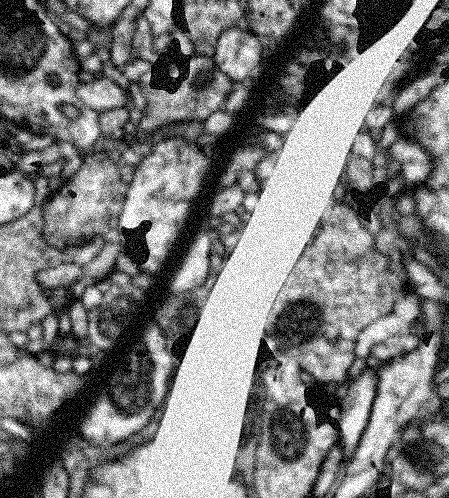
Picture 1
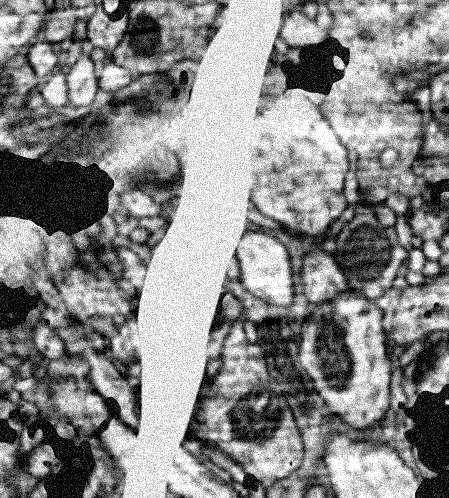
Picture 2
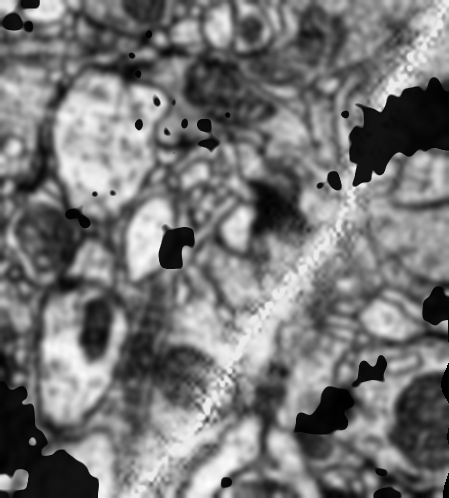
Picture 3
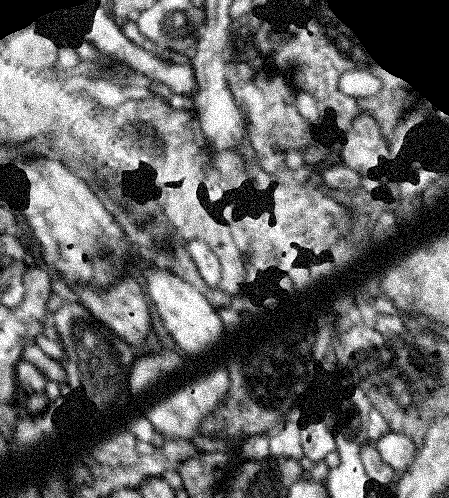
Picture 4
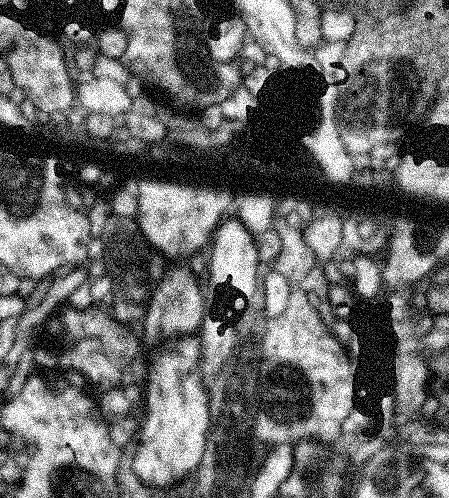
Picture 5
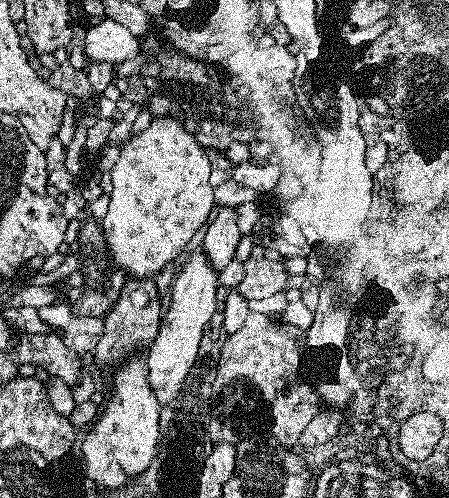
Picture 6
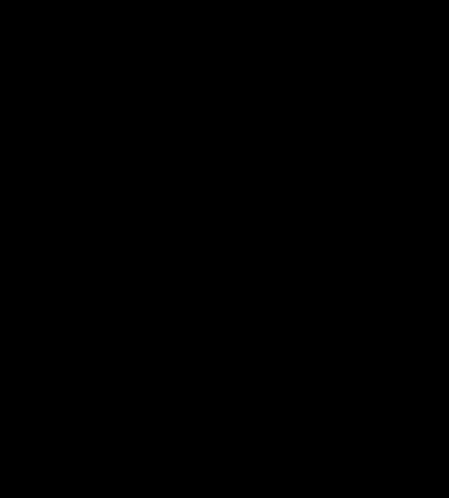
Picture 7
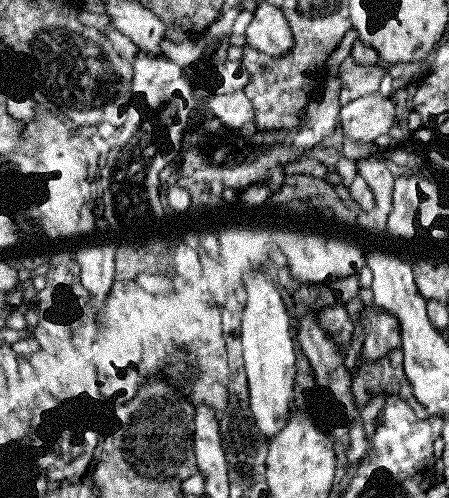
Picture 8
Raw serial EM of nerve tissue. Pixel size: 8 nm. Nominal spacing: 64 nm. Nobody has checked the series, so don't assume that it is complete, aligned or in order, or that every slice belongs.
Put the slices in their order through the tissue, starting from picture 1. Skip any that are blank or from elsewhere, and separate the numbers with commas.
1, 2, 3, 4, 5, 6, 8

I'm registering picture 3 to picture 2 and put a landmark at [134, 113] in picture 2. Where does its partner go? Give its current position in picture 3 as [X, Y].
[171, 69]

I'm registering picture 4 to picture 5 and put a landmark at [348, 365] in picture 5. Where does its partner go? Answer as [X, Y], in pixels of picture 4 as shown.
[205, 143]

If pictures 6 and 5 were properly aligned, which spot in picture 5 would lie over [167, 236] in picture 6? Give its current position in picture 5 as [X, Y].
[198, 223]

